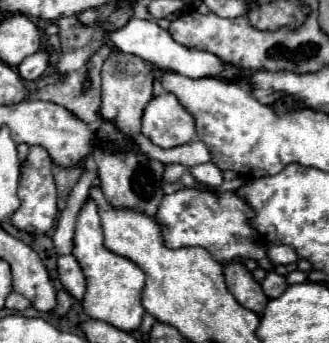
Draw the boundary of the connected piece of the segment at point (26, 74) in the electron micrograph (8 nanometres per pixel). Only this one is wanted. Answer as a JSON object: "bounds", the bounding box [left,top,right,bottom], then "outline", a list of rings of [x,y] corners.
{"bounds":[18,49,48,81],"outline":[[[40,49],[34,55],[28,55],[20,65],[18,65],[18,73],[22,79],[26,81],[36,81],[38,77],[42,77],[42,73],[48,67],[48,51]]]}

